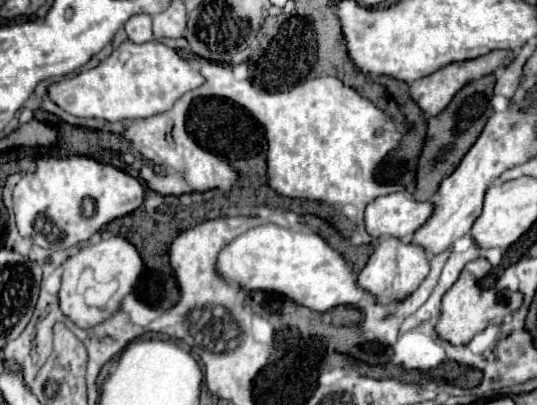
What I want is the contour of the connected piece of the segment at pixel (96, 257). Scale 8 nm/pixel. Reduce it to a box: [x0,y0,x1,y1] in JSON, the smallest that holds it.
[60,235,142,329]

